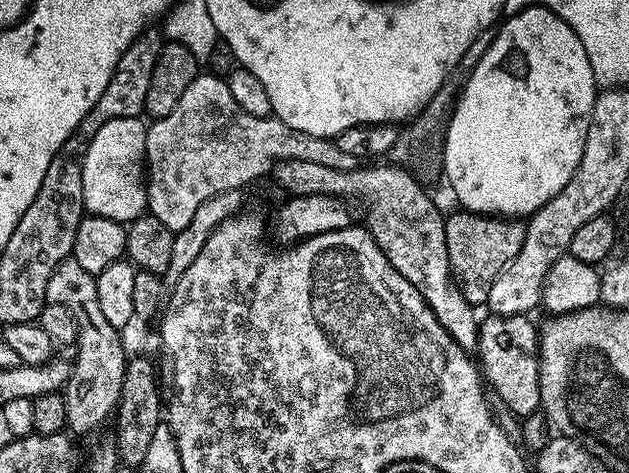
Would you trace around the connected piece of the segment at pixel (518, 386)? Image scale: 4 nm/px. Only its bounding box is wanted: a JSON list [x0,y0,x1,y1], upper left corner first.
[478,314,541,416]

